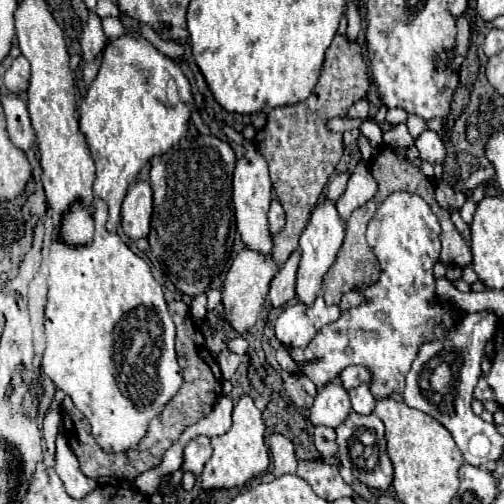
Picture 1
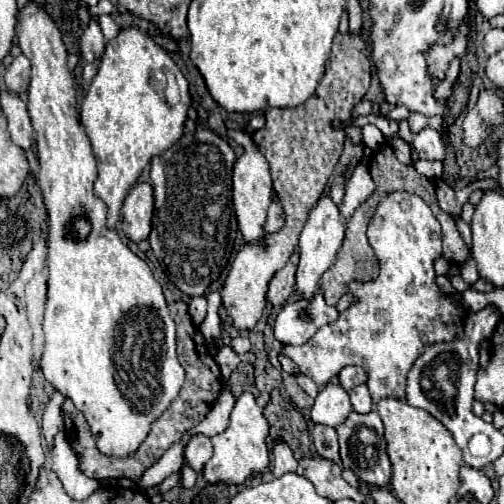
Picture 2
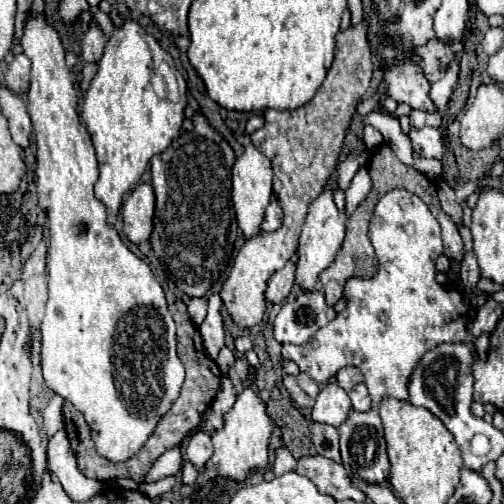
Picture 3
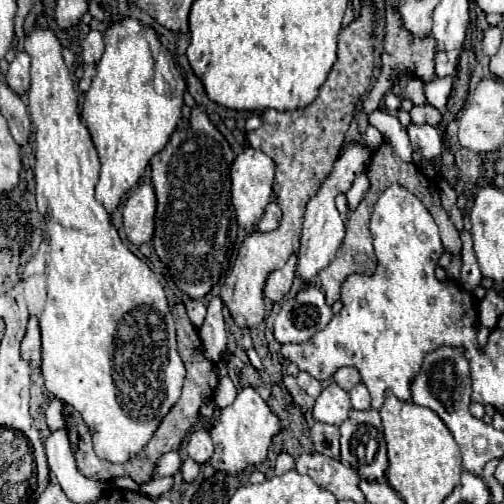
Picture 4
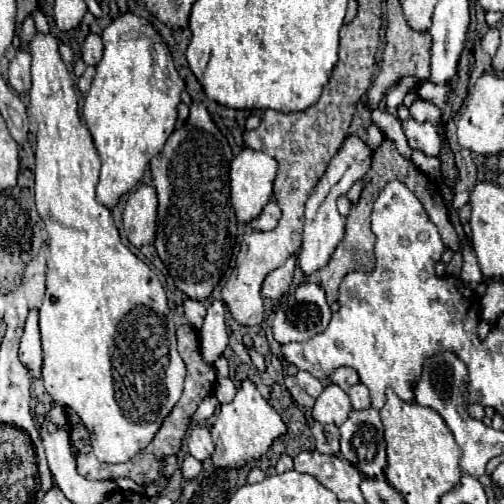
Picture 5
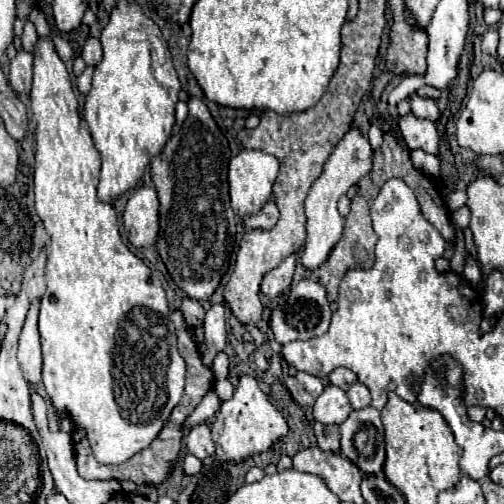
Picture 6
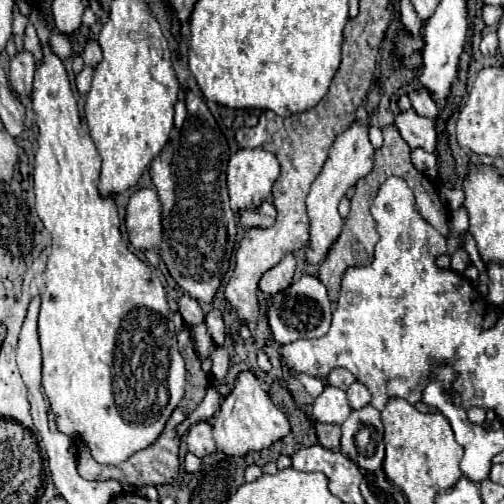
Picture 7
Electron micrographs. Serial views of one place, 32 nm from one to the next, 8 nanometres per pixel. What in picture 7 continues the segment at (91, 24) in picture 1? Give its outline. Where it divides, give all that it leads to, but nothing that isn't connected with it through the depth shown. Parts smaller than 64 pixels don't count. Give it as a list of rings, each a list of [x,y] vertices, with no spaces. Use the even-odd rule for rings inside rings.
[[[90,40],[90,42],[86,44],[86,48],[84,48],[84,52],[82,52],[82,58],[84,58],[84,64],[86,64],[86,66],[96,68],[96,66],[100,64],[102,52],[100,52],[100,46],[98,46],[96,40]]]

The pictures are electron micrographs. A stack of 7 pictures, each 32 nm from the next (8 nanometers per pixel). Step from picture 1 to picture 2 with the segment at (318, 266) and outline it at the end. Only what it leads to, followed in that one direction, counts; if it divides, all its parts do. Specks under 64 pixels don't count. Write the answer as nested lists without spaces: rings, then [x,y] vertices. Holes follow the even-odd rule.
[[[322,194],[320,200],[312,206],[310,216],[304,224],[304,230],[300,234],[300,248],[298,248],[300,264],[296,270],[296,286],[304,298],[308,298],[308,300],[312,298],[312,294],[318,290],[320,276],[334,264],[336,254],[344,240],[344,230],[346,230],[346,222],[344,222],[344,218],[340,218],[336,204],[332,202],[332,198],[328,194]]]

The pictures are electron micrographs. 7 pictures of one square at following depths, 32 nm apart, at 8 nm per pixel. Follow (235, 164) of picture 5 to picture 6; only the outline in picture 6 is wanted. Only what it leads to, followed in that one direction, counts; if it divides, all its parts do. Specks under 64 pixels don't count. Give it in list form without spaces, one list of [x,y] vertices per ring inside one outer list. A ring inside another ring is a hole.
[[[240,150],[228,166],[230,206],[242,218],[258,212],[272,194],[278,160],[262,150]]]

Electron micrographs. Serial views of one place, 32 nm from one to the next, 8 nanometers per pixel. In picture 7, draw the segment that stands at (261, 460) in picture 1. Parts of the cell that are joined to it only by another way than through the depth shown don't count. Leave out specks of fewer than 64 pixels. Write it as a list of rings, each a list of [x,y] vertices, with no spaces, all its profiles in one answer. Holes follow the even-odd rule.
[[[250,370],[238,374],[236,384],[232,392],[224,398],[220,414],[216,416],[212,428],[214,428],[214,440],[218,450],[222,450],[228,456],[244,456],[250,450],[268,448],[276,440],[290,434],[290,422],[286,414],[272,404],[270,396],[262,390],[260,380]]]

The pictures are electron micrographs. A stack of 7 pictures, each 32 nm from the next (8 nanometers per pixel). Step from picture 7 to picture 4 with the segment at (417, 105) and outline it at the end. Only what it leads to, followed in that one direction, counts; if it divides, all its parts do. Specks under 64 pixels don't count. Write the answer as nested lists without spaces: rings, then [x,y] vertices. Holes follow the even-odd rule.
[[[422,104],[422,106],[412,106],[410,116],[414,120],[414,124],[432,124],[438,126],[442,120],[442,114],[438,108],[434,108],[432,104]]]

